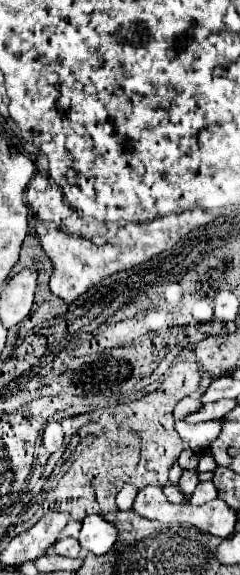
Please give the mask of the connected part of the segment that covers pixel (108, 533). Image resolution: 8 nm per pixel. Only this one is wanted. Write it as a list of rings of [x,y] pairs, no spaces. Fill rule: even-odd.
[[[88,515],[82,523],[78,541],[82,549],[92,551],[94,555],[104,555],[118,541],[118,529],[112,521],[106,521],[102,515]]]

